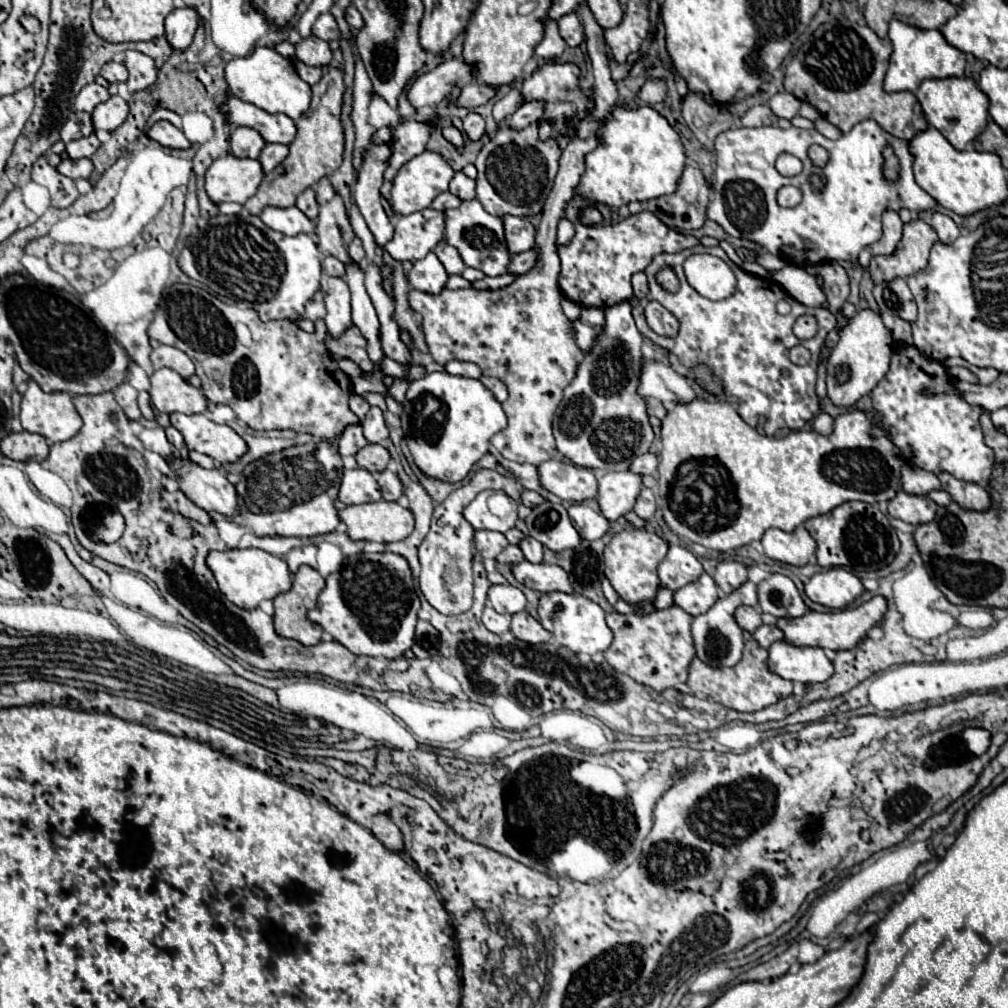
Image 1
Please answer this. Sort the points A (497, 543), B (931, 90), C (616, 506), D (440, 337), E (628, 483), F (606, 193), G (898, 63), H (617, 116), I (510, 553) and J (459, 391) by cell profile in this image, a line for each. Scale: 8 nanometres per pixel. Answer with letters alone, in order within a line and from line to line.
A
B
C E
D
F H
G
I
J

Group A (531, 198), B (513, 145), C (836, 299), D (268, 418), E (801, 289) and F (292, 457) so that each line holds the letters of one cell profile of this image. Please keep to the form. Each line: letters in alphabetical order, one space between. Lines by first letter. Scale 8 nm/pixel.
A B
C
D
E
F

